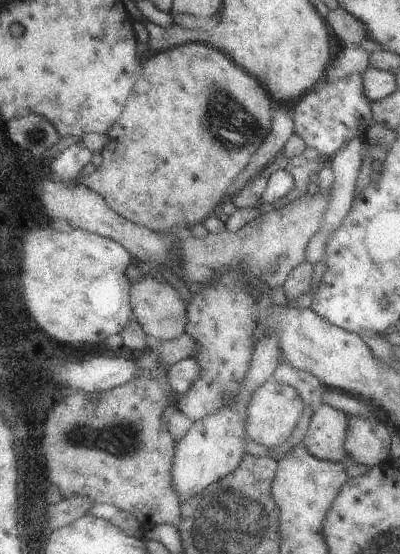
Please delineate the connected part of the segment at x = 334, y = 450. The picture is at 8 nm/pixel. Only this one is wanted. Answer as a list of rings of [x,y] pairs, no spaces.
[[[322,404],[314,411],[302,442],[317,459],[348,465],[349,456],[345,449],[348,429],[348,416]]]

